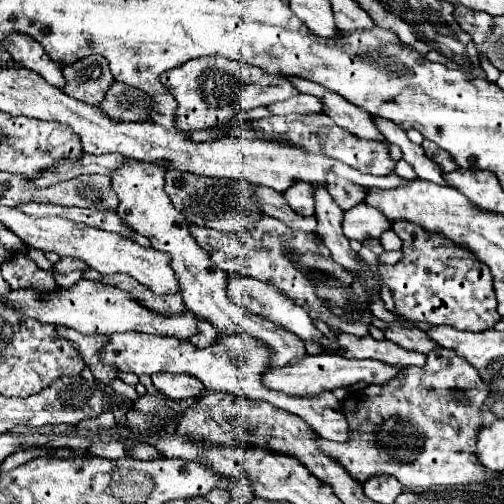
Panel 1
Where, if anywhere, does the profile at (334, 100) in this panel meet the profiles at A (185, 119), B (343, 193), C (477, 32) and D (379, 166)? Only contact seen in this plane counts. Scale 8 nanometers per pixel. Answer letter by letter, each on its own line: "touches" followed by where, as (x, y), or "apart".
A: touches (292, 84)
B: apart
C: apart
D: touches (362, 137)

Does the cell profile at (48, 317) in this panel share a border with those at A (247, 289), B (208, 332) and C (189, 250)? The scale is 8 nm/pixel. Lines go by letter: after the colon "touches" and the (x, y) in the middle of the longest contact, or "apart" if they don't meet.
A: apart
B: touches (197, 330)
C: touches (193, 313)

